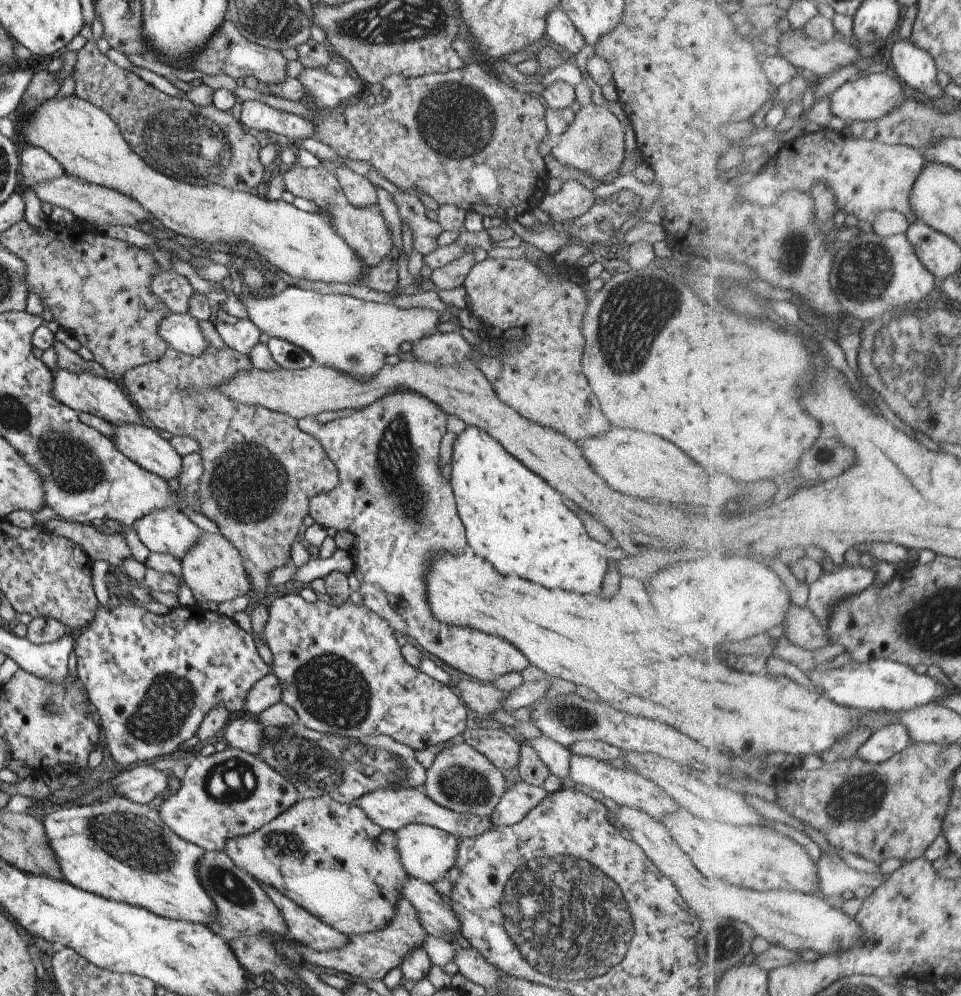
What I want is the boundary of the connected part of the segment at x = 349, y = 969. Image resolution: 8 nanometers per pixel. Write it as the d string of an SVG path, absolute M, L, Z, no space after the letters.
M399 899L396 902L396 907L394 910L394 915L391 920L379 931L360 934L360 935L350 935L348 937L348 943L342 946L340 949L335 949L327 952L319 952L315 949L310 949L295 943L293 940L289 939L288 942L293 942L294 947L299 949L301 954L304 956L304 964L315 970L322 970L326 972L345 972L345 974L350 974L351 976L357 976L357 978L362 978L363 980L381 980L391 968L397 968L402 963L404 956L413 949L423 948L425 944L424 937L426 936L424 928L418 922L418 914L415 909L412 908L411 903L407 899Z

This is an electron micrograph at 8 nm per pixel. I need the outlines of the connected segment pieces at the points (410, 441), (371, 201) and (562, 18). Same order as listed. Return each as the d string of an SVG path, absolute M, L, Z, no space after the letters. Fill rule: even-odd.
M393 391L392 393L387 393L382 397L379 397L375 402L372 402L367 408L357 410L354 414L349 417L334 419L325 424L318 424L315 421L314 416L306 416L297 420L297 426L308 435L313 435L315 440L318 440L326 452L327 458L336 466L335 470L338 474L338 483L327 492L322 492L312 496L308 502L308 515L313 519L314 523L320 524L325 528L333 528L333 530L349 530L355 536L352 543L352 547L349 551L353 562L352 572L359 582L359 594L363 600L362 604L365 605L369 611L374 612L377 616L380 616L383 620L387 621L387 624L397 634L405 634L409 638L413 638L414 642L419 644L427 654L433 654L435 658L439 658L441 662L445 662L447 666L467 674L469 678L474 678L475 681L483 683L493 683L497 680L499 676L507 672L521 672L523 668L527 668L529 665L528 660L511 644L507 644L502 638L496 637L495 635L486 635L485 633L480 633L471 629L466 629L463 627L452 627L446 624L441 624L435 617L431 614L430 606L427 604L424 588L424 576L426 575L426 568L428 567L428 560L434 557L434 554L439 551L440 553L453 553L463 550L466 544L466 539L464 538L464 528L461 520L459 520L459 515L456 511L456 504L453 500L452 490L450 489L450 484L445 482L441 478L437 452L439 452L439 441L443 438L445 431L445 420L446 415L437 404L432 403L429 399L421 396L415 391Z
M346 165L335 167L332 173L350 205L364 207L376 204L373 185L364 176L351 171Z
M557 8L546 16L545 32L553 43L557 44L561 50L564 50L571 57L577 54L586 44L567 15Z

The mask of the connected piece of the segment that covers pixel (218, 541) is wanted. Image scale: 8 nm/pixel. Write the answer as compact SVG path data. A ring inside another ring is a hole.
M204 532L196 543L184 552L180 563L182 580L190 590L196 606L208 602L218 604L224 600L233 600L237 596L249 597L252 592L239 551L220 535Z

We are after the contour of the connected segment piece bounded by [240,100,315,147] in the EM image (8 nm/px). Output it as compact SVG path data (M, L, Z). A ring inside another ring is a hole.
M257 100L240 103L240 121L254 133L282 134L294 147L314 134L314 124L300 116L273 109Z

